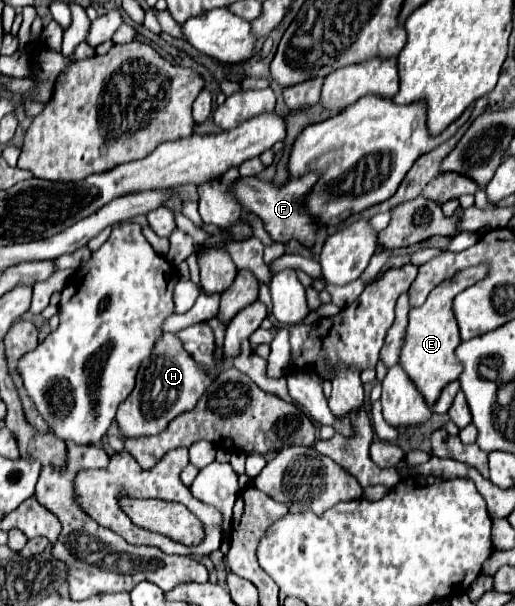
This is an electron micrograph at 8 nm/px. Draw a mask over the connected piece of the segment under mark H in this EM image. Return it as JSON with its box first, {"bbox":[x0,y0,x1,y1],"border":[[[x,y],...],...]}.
{"bbox":[117,334,211,438],"border":[[[163,334],[147,362],[139,368],[135,390],[127,396],[125,402],[121,402],[117,410],[121,434],[125,438],[159,434],[175,416],[193,410],[209,384],[211,376],[193,362],[193,358],[181,348],[181,342],[173,334]]]}

